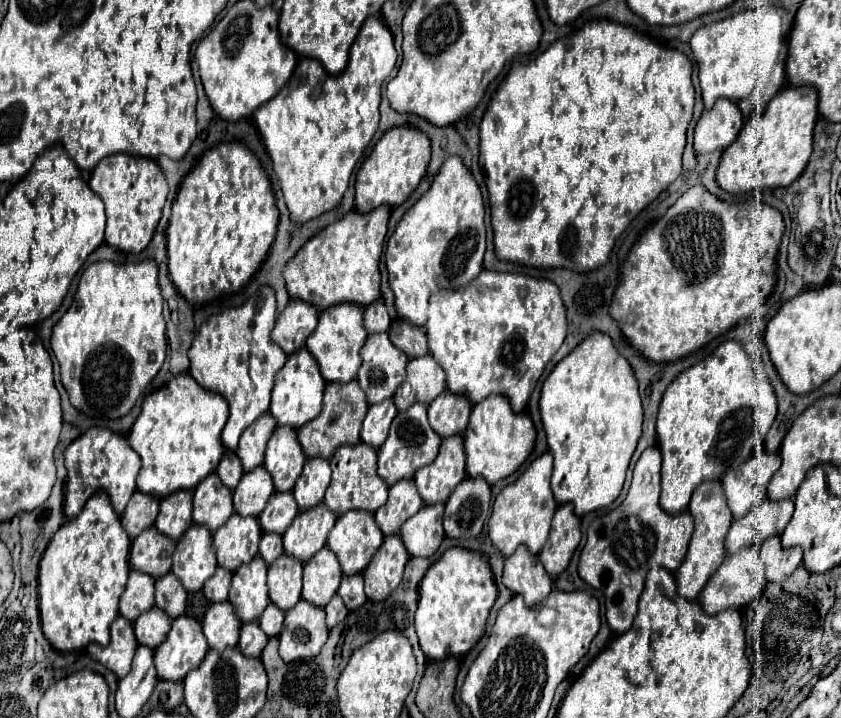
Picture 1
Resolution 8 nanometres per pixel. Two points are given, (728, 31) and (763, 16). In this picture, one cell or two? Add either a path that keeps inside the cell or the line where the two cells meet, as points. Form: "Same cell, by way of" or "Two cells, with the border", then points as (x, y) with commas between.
Same cell, by way of (745, 23)

